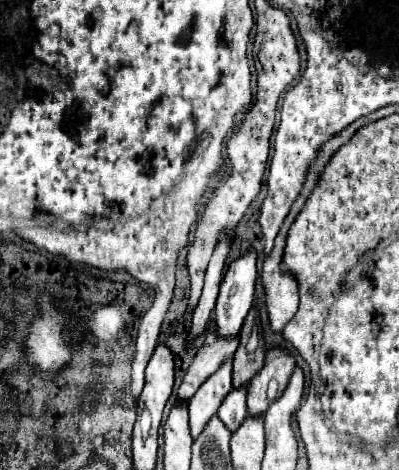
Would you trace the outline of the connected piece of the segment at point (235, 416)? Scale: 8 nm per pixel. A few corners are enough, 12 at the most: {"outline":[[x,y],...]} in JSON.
{"outline":[[233,388],[217,416],[229,432],[247,418],[247,388]]}

